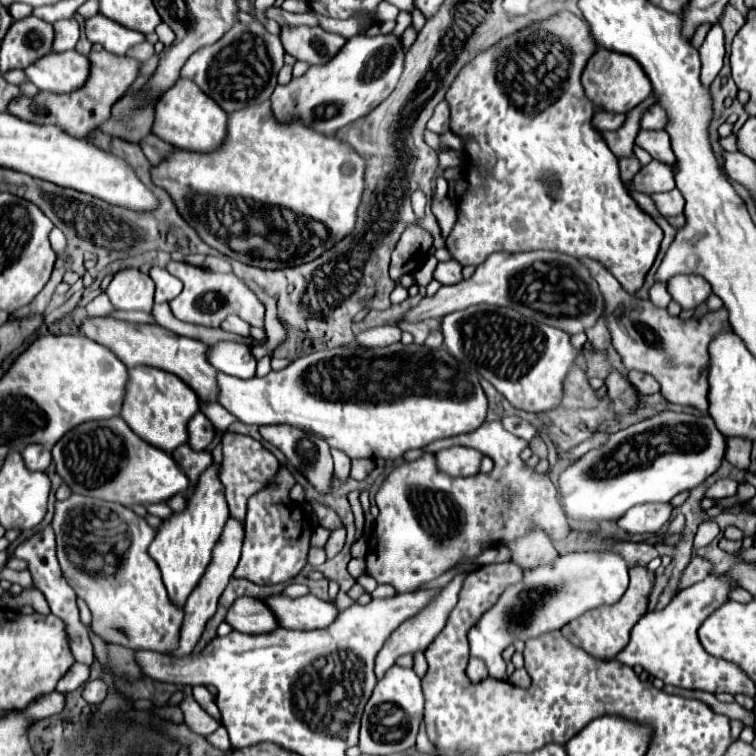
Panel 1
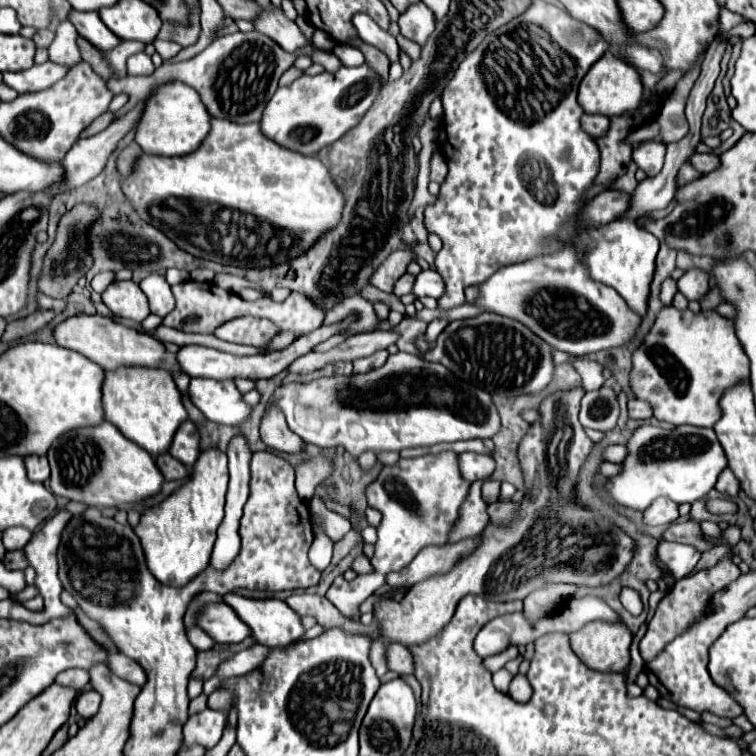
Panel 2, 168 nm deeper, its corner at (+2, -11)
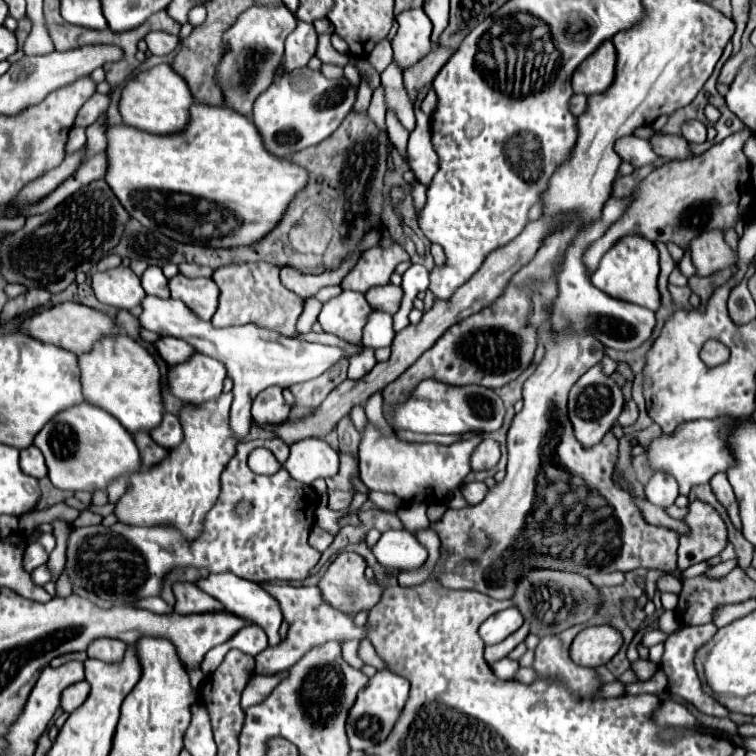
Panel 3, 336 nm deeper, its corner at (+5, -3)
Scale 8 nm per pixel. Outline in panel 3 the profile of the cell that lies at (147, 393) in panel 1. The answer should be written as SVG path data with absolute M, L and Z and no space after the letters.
M118 335L114 339L102 339L94 351L80 355L82 367L82 387L86 391L86 401L114 415L130 433L150 431L162 423L164 403L160 395L160 367L156 359L140 343L132 341L128 335Z

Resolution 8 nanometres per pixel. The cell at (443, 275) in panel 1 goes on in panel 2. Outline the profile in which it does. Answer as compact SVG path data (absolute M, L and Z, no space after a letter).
M433 269L421 271L415 277L415 285L413 285L415 299L421 299L421 297L435 297L437 299L439 295L443 295L443 291L445 291L445 285L441 283L439 273Z

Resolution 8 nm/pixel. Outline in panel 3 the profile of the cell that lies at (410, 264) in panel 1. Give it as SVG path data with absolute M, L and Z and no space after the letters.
M400 245L390 247L372 247L364 251L354 265L354 269L344 277L340 283L342 289L352 289L366 293L370 287L386 285L390 281L390 275L394 273L396 265L402 261L408 261L408 253Z

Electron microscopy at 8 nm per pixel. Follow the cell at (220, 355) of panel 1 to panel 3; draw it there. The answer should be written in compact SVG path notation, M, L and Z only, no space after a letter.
M162 337L160 341L156 341L156 349L160 357L168 361L170 365L184 363L196 353L196 349L190 343L186 343L184 339L176 339L176 337Z

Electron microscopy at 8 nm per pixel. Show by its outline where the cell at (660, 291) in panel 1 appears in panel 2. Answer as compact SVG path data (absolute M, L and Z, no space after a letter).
M667 279L663 285L661 285L661 301L665 305L671 305L673 301L673 295L675 295L675 289L677 289L677 283L673 279Z

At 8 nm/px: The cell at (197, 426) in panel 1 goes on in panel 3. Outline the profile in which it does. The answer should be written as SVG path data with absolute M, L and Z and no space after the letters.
M166 413L164 421L162 421L162 427L158 427L158 431L150 431L150 435L158 445L162 445L162 447L166 447L170 451L170 449L174 449L174 447L178 447L182 443L182 437L184 437L182 423L180 423L180 419L176 415Z

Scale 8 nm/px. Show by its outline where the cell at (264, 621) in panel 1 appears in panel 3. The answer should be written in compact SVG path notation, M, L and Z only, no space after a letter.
M176 583L174 585L176 595L176 607L174 611L180 615L192 615L192 613L214 613L222 611L222 603L204 593L194 583Z

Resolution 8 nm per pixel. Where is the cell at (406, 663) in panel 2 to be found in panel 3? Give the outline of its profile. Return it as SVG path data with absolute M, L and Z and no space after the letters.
M262 585L262 587L268 589L270 595L280 603L284 619L290 623L290 629L288 629L288 637L282 643L268 647L256 655L256 673L258 675L274 675L274 673L280 673L280 671L292 667L310 647L316 647L320 643L326 643L332 639L362 641L368 637L370 627L368 625L358 627L350 615L346 615L340 609L326 603L326 599L322 597L322 591L318 591L318 587L292 587L292 585Z

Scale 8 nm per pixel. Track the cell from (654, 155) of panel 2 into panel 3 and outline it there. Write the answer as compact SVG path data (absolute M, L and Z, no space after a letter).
M628 135L618 139L618 143L614 145L614 149L618 151L618 155L632 163L634 167L644 167L644 165L654 165L658 161L658 155L654 153L650 141L640 139L636 135Z

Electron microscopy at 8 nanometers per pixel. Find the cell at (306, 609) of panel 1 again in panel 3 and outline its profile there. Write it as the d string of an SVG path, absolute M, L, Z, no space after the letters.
M208 575L208 579L202 579L198 583L198 587L202 587L202 591L218 599L226 607L226 611L238 615L240 619L252 625L262 627L268 635L270 645L278 643L278 627L282 623L282 611L278 607L278 601L274 601L274 597L266 589L262 589L258 583L252 583L248 579L238 579L236 575Z

